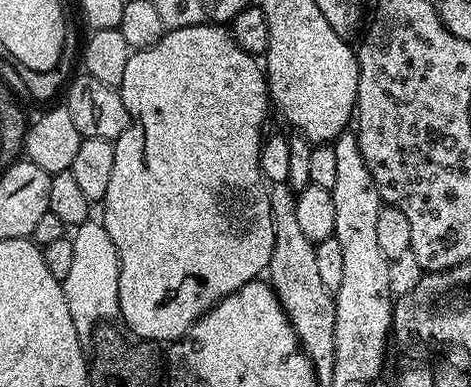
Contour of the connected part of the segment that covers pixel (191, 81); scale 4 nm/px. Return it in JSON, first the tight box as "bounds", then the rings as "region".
{"bounds":[100,23,272,345],"region":[[[201,23],[200,25],[188,25],[187,27],[175,27],[167,30],[163,34],[162,39],[156,45],[145,47],[142,51],[134,51],[130,56],[127,67],[124,68],[126,74],[126,82],[122,84],[120,90],[122,92],[122,100],[130,114],[130,123],[124,129],[124,133],[113,140],[114,144],[114,160],[112,161],[112,178],[108,181],[108,193],[100,201],[102,207],[102,215],[100,214],[100,222],[104,225],[104,229],[108,229],[108,237],[112,237],[112,245],[116,245],[116,253],[118,254],[118,264],[120,265],[120,289],[118,290],[118,315],[123,319],[125,330],[131,336],[137,337],[142,341],[149,341],[155,345],[169,345],[182,338],[190,332],[190,327],[203,315],[206,311],[210,311],[224,297],[228,297],[236,289],[240,289],[246,283],[253,283],[259,278],[258,275],[267,270],[272,257],[272,213],[270,212],[270,192],[268,183],[262,180],[262,126],[266,123],[266,107],[268,111],[268,88],[266,86],[266,77],[263,68],[260,66],[259,60],[248,54],[244,49],[240,49],[240,45],[234,40],[234,36],[230,34],[225,26],[217,23]]]}

